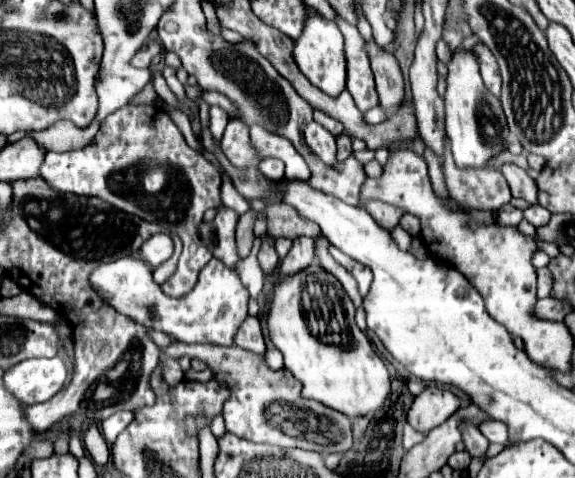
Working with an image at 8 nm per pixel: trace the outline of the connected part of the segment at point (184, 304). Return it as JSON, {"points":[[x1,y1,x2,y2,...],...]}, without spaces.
{"points":[[165,233,155,234,146,240,139,250,142,262,133,258,119,258,109,264,101,264,91,272,89,282,99,294,99,298,103,298,103,302,113,306,119,314,135,320,137,324,165,332,179,342,209,342,219,346,231,346,235,330,241,326,243,318,247,318,249,300,249,292,241,284,235,268,227,268,217,258,211,258,201,270,195,288,179,298,171,298,163,294,148,267,148,264,152,264,154,271,171,257,174,251,171,237]]}

